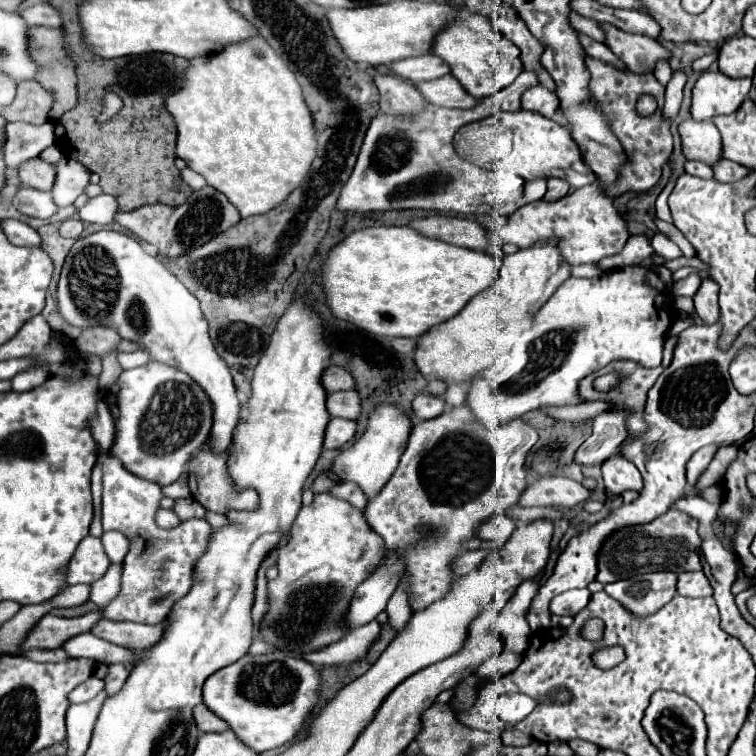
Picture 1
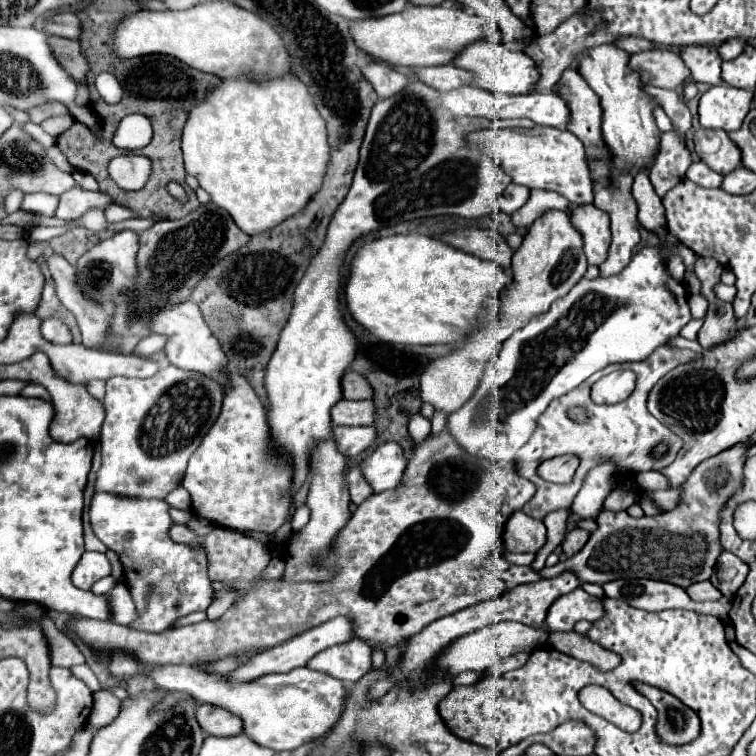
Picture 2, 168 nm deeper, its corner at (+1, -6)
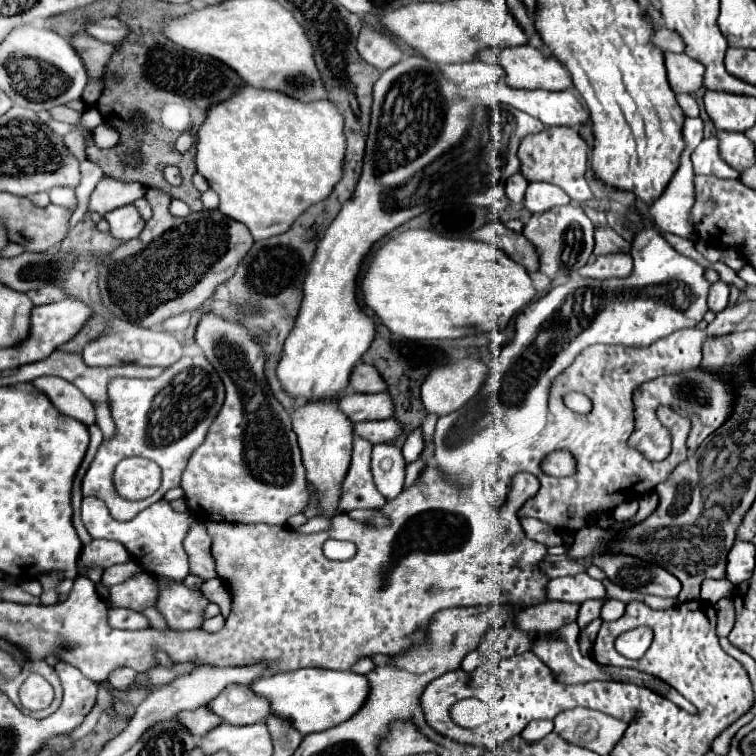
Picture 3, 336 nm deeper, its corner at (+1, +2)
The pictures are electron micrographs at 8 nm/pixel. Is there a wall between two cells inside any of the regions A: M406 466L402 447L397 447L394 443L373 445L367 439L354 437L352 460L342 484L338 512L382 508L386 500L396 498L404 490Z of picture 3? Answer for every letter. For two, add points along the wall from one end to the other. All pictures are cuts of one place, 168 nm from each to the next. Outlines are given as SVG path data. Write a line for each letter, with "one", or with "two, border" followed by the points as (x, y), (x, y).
A: two, border (374, 445), (371, 448), (370, 472), (376, 489), (386, 499)

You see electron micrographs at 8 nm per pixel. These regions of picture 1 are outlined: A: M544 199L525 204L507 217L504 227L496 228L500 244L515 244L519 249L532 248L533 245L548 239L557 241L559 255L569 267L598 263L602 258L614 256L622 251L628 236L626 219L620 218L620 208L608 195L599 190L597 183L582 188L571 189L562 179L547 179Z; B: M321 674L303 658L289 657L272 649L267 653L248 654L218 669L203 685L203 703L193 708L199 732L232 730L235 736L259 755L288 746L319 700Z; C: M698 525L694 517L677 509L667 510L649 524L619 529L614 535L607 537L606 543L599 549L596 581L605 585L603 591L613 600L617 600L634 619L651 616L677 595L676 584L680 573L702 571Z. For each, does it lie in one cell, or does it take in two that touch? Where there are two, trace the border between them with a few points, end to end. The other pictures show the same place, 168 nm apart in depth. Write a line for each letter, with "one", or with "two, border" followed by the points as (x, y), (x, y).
A: two, border (571, 189), (560, 198), (553, 200), (544, 199)
B: two, border (202, 703), (223, 719), (229, 728)
C: two, border (677, 575), (673, 571), (668, 570), (649, 571), (604, 584)

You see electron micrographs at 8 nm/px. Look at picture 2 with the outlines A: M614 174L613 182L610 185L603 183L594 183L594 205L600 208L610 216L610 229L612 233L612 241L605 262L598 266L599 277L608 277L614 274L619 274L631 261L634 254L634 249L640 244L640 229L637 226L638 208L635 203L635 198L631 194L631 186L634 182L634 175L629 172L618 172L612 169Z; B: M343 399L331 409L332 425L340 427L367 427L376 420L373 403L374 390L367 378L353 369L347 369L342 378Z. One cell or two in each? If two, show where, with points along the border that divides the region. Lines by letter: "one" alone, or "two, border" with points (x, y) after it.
A: one
B: two, border (343, 398), (357, 399), (371, 399)

